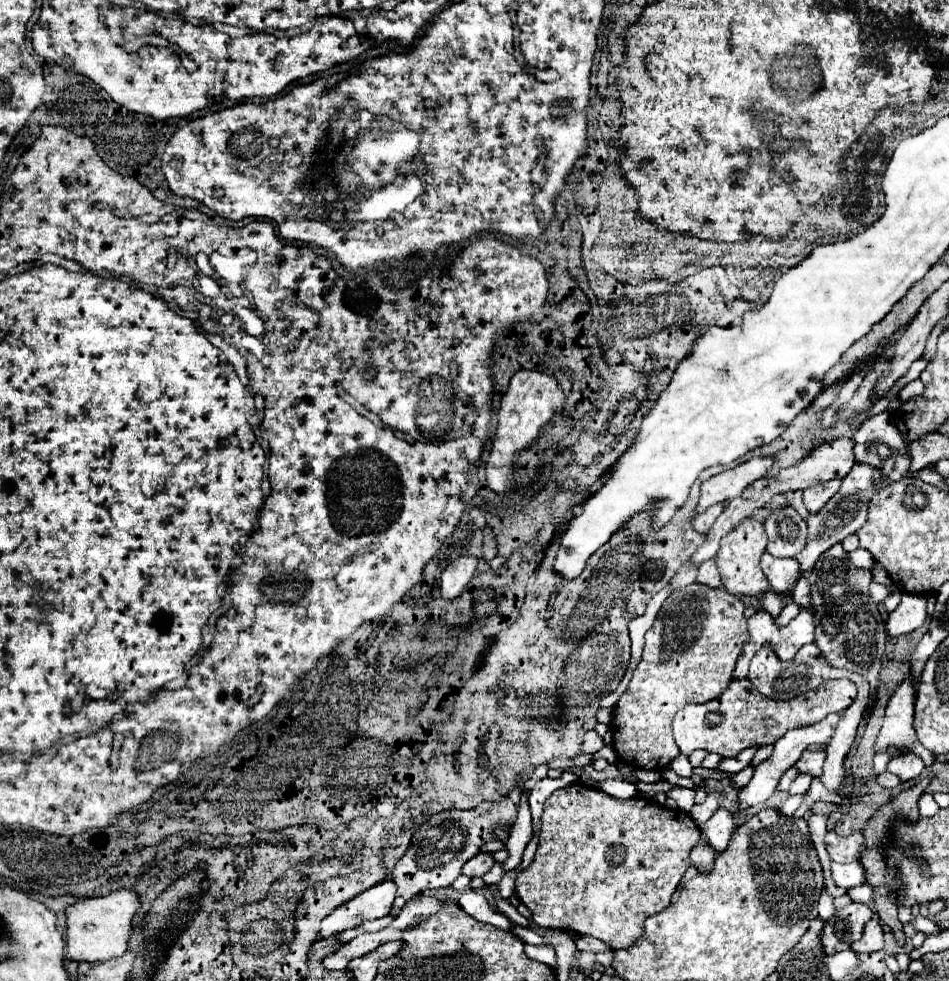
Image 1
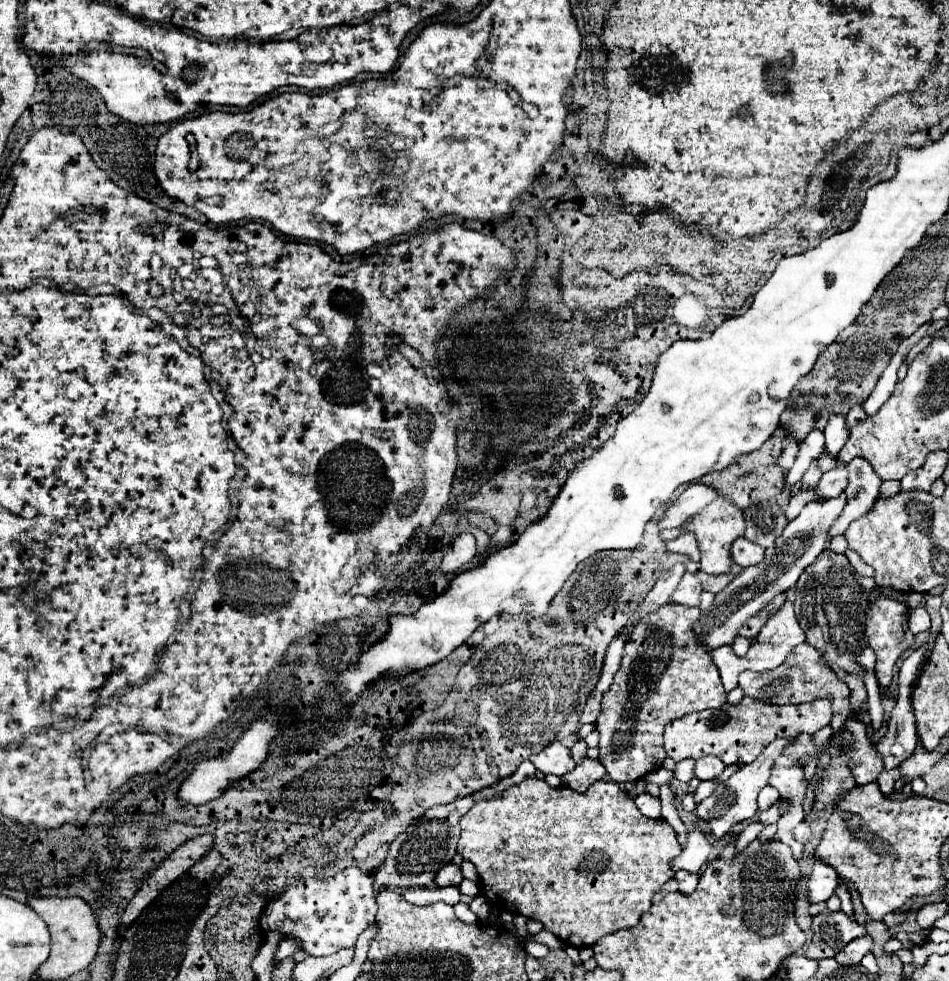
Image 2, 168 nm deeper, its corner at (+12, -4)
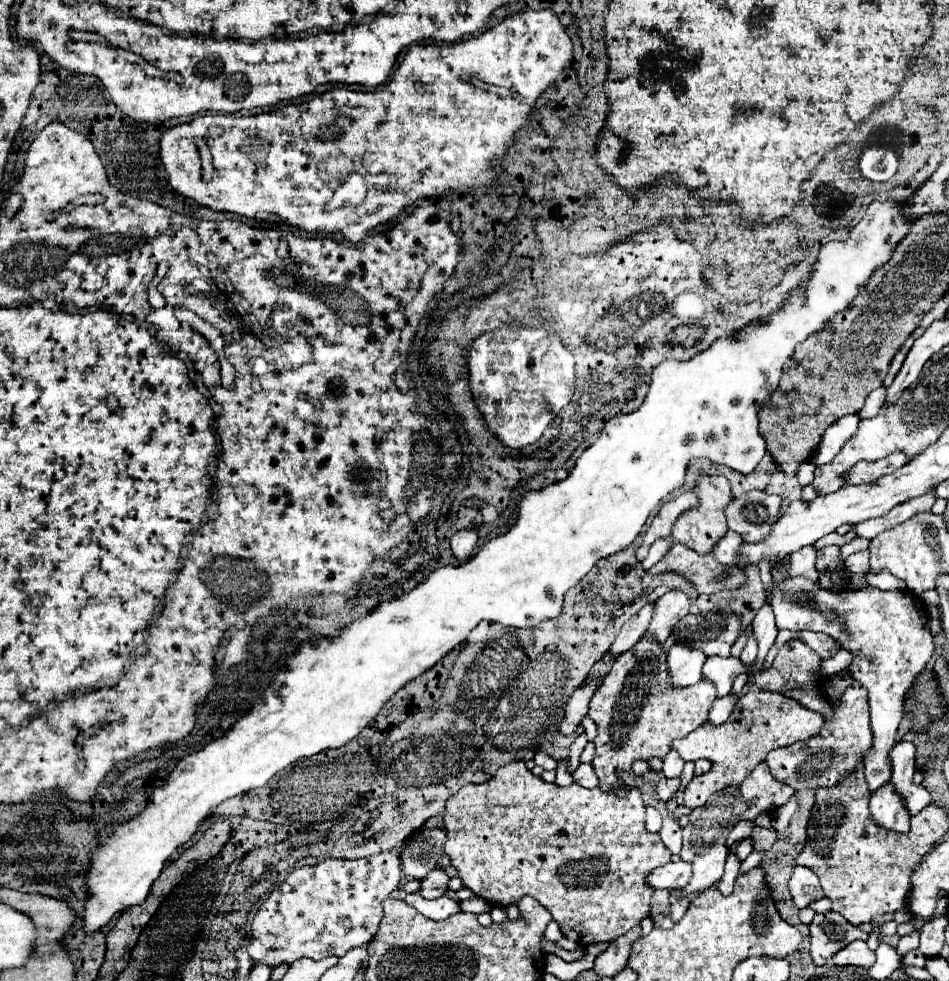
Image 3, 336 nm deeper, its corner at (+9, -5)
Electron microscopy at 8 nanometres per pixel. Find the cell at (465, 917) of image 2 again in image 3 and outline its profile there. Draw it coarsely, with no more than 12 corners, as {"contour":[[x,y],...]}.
{"contour":[[482,897],[460,901],[460,909],[466,913],[490,911],[490,903]]}

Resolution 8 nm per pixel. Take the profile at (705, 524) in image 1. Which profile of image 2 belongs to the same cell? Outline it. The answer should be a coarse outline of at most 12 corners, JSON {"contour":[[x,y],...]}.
{"contour":[[683,532],[667,548],[699,560],[699,546],[693,532]]}

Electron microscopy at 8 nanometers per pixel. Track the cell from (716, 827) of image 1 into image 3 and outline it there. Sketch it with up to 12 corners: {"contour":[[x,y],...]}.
{"contour":[[666,863],[646,877],[652,889],[682,889],[690,863]]}

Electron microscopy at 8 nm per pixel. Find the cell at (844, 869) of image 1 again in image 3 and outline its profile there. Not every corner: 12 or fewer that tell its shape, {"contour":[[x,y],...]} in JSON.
{"contour":[[792,869],[788,889],[798,909],[822,897],[818,877]]}

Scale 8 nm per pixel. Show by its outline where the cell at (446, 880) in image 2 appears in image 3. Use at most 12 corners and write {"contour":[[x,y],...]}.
{"contour":[[442,869],[430,871],[420,881],[424,899],[442,897],[450,877]]}

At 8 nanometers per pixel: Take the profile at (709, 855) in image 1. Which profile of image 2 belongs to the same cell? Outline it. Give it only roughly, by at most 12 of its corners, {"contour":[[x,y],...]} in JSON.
{"contour":[[687,870],[675,874],[679,892],[691,894],[699,884],[699,874]]}

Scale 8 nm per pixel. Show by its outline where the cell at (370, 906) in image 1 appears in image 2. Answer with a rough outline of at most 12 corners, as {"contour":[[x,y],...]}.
{"contour":[[285,938],[279,944],[277,960],[299,952],[301,942],[297,938]]}

